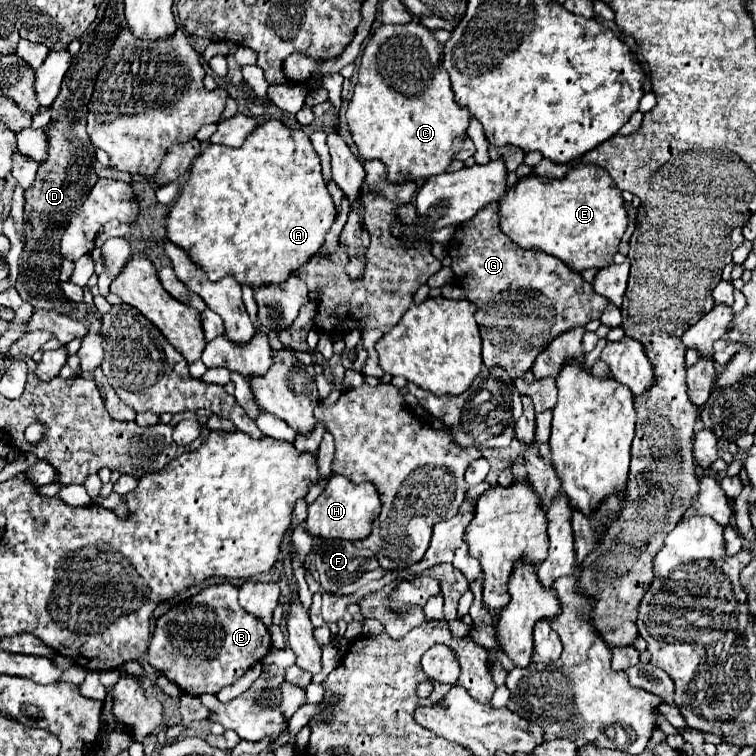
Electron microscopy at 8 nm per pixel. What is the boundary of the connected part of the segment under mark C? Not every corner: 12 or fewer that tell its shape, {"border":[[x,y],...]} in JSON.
{"border":[[418,21],[380,25],[346,119],[390,183],[462,149],[442,45]]}

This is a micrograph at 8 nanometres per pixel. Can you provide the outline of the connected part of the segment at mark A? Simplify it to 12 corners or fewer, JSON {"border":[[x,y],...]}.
{"border":[[302,129],[208,145],[166,237],[220,281],[284,283],[336,219]]}

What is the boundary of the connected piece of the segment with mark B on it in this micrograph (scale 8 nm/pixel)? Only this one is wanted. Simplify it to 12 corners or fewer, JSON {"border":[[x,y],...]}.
{"border":[[238,589],[158,619],[148,661],[184,693],[218,693],[268,655]]}

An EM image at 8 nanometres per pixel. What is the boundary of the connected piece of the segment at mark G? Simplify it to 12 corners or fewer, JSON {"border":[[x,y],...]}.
{"border":[[498,203],[446,251],[478,307],[484,365],[510,379],[608,305],[554,255],[522,249]]}

